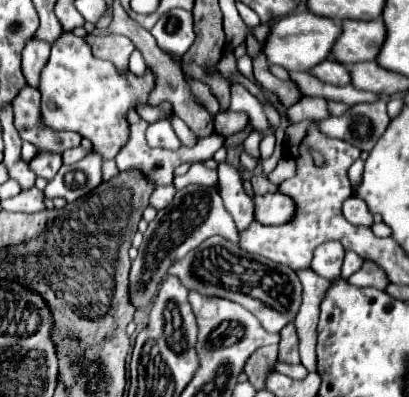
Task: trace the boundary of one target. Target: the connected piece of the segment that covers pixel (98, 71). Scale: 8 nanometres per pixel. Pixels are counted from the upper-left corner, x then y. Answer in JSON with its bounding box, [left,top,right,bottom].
[40,31,154,159]

